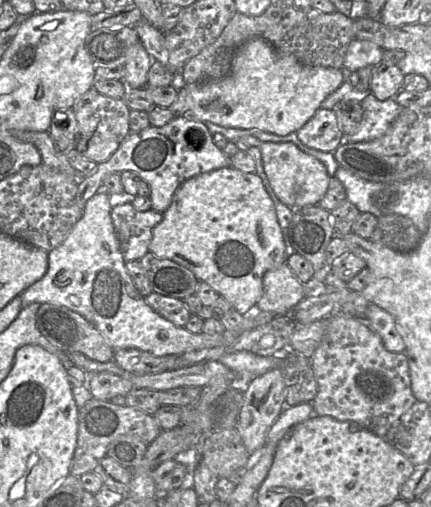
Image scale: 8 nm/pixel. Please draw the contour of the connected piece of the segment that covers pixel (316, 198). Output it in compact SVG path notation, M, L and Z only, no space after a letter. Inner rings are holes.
M253 136L240 137L236 141L239 149L256 146L261 151L264 171L278 199L291 209L317 205L325 195L330 176L323 163L301 151L291 142L262 142Z

